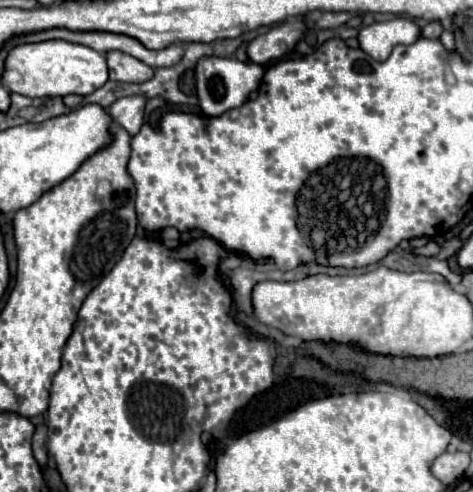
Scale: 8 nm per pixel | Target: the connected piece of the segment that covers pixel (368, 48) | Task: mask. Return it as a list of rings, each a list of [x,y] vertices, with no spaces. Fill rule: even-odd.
[[[396,17],[382,23],[362,27],[358,43],[364,53],[376,61],[386,61],[396,45],[410,45],[422,37],[422,29],[406,17]]]

